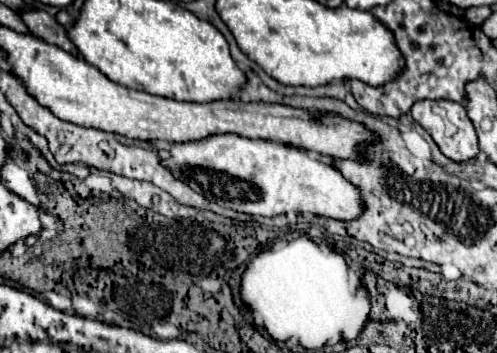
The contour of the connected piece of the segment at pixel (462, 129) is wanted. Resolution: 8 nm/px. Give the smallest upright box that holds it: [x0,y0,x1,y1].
[410,100,478,162]

